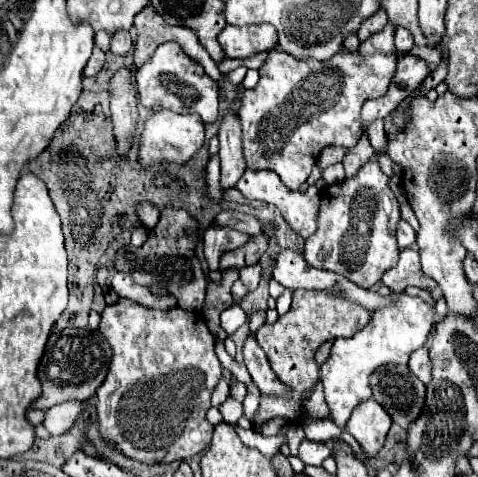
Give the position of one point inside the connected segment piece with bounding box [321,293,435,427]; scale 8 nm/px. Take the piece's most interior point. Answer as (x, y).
(393, 334)

